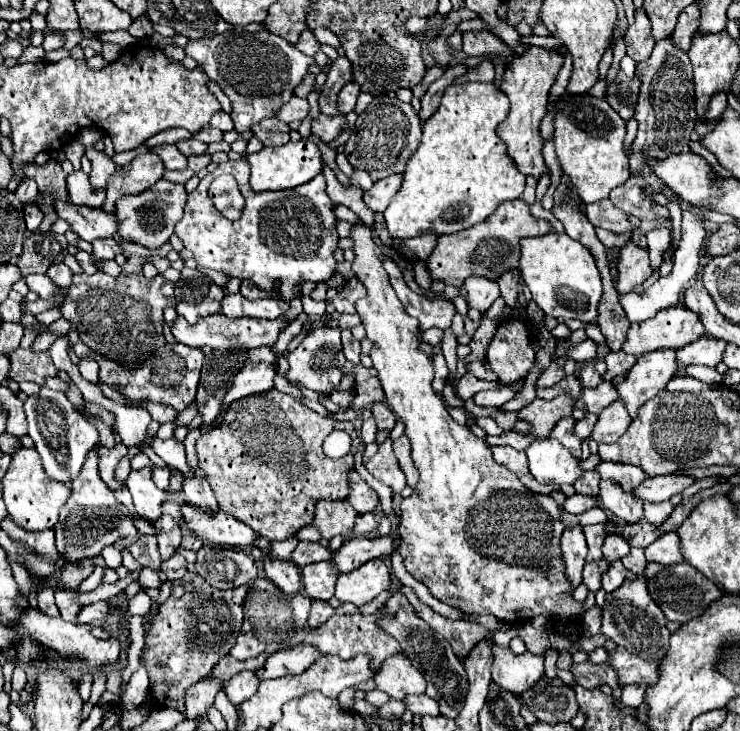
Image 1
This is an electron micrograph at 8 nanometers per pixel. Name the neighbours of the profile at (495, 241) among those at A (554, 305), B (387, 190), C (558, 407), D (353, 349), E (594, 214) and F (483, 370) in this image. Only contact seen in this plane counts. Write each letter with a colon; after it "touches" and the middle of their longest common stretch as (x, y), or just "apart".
A: touches (523, 239)
B: apart
C: apart
D: apart
E: apart
F: apart

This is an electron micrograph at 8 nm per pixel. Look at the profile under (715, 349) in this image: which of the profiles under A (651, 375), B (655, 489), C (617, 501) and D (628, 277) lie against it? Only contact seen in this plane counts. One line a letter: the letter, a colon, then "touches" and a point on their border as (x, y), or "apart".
A: touches (676, 357)
B: apart
C: apart
D: apart

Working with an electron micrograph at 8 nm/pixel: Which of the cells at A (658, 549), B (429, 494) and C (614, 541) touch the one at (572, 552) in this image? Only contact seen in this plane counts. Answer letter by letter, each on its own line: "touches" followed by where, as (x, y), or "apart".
A: apart
B: touches (564, 560)
C: apart

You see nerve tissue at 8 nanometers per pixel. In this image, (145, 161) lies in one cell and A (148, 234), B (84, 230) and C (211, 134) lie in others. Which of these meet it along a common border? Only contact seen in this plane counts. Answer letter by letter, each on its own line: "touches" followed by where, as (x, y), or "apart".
A: touches (135, 194)
B: touches (106, 210)
C: apart

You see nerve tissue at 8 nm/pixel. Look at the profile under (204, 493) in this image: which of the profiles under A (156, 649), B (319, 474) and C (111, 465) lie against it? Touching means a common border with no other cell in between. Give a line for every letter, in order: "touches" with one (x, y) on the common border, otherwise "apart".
A: apart
B: touches (214, 493)
C: apart

